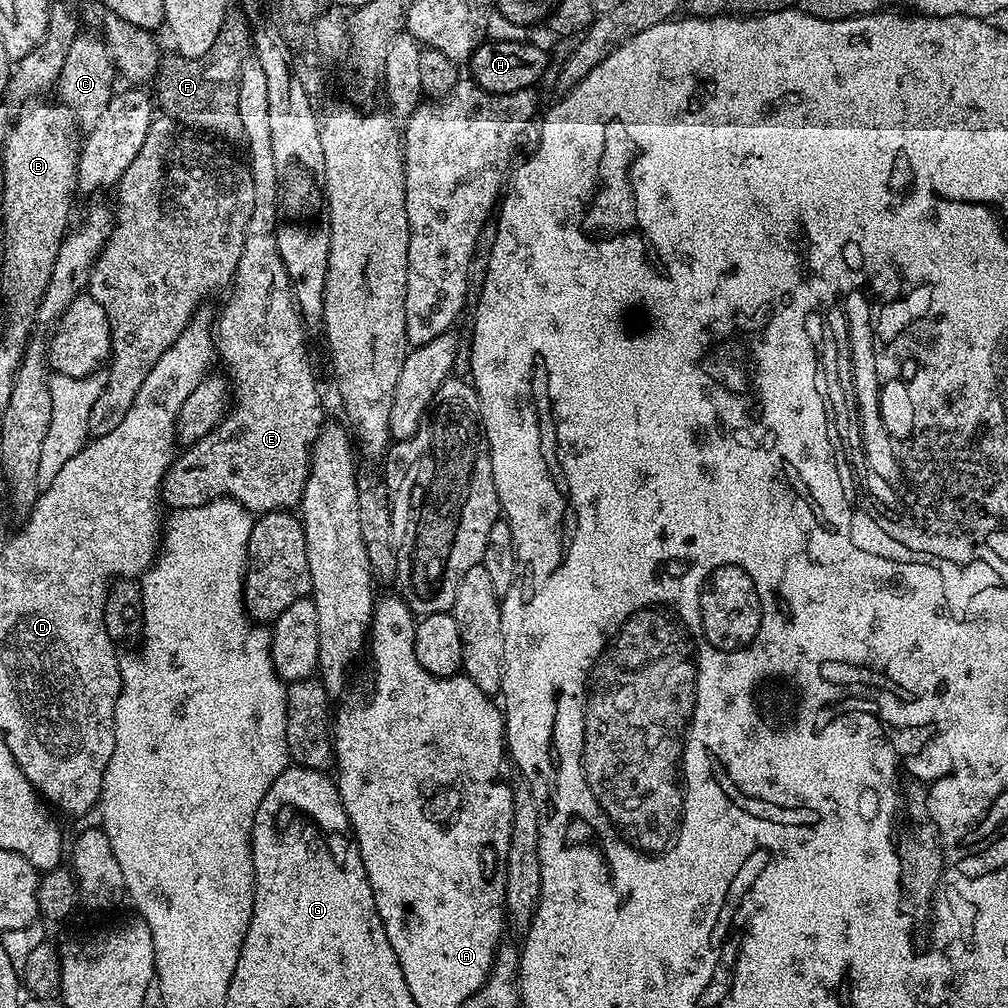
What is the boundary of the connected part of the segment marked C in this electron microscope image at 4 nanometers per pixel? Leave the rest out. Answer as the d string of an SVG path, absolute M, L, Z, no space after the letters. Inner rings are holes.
M84 30L74 38L74 42L70 42L66 63L62 66L62 74L58 74L54 92L55 95L60 95L59 103L67 109L72 120L81 129L87 130L98 123L98 118L102 118L102 110L106 110L114 94L112 79L117 79L117 76L118 73L103 39L95 31Z

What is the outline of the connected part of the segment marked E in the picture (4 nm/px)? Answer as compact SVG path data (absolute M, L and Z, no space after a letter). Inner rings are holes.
M250 210L250 218L246 222L246 234L242 242L242 258L238 258L236 275L230 284L233 292L228 296L228 305L220 312L220 321L215 321L215 351L224 359L226 375L230 381L231 404L224 414L219 426L206 438L202 438L196 444L187 445L173 459L172 465L168 468L168 473L164 475L164 483L160 486L160 499L165 505L168 504L172 510L202 506L212 500L219 500L220 497L227 497L229 500L236 500L248 513L263 514L266 512L283 512L292 510L299 505L304 487L308 481L308 467L312 461L312 444L316 441L316 435L326 422L324 417L324 404L320 401L320 388L316 385L316 372L312 369L312 362L308 358L308 346L304 342L304 331L306 325L300 318L300 313L296 310L296 300L292 296L292 283L286 274L286 266L282 266L282 254L278 254L278 242L276 241L276 231L272 229L272 216L264 216L264 212L254 212Z

